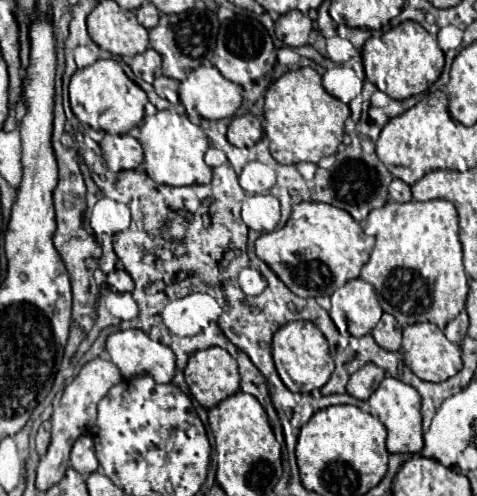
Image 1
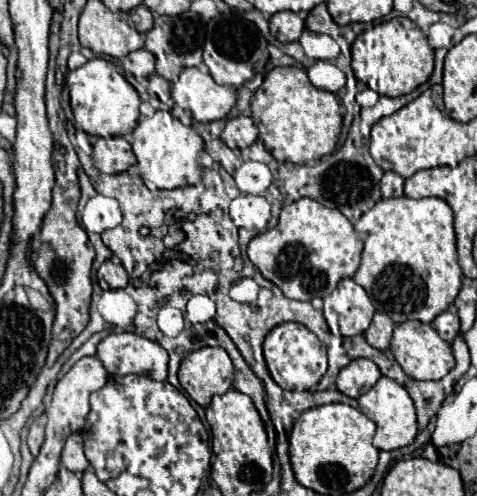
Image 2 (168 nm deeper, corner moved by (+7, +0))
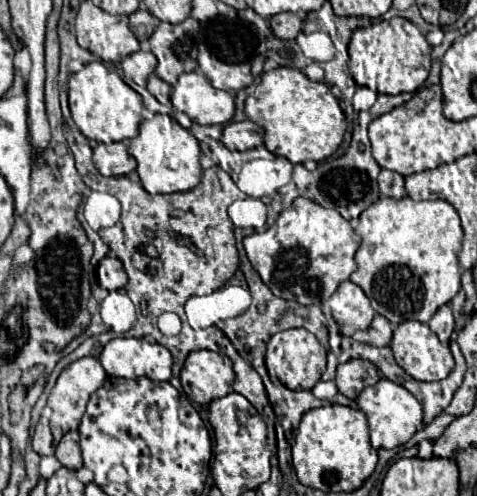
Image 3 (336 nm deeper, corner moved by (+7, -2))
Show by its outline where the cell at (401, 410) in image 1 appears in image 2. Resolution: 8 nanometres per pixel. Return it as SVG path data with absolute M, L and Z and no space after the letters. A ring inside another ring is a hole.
M381 376L377 380L377 384L359 398L359 410L369 420L373 420L377 424L377 434L375 434L375 440L373 440L375 448L379 448L379 450L397 450L397 448L413 444L413 440L417 436L415 404L413 404L411 396L407 394L407 390L401 384L397 384L395 380Z

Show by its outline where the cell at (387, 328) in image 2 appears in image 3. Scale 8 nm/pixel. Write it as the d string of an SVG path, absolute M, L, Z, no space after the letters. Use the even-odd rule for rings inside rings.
M375 314L371 326L369 326L369 344L371 346L387 346L391 342L391 336L393 336L393 324L381 316L381 314Z

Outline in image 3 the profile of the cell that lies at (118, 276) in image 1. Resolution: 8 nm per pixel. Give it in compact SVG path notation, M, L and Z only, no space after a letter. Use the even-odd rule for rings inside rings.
M105 256L99 262L97 278L105 290L121 290L127 284L127 272L125 272L121 260L115 256Z

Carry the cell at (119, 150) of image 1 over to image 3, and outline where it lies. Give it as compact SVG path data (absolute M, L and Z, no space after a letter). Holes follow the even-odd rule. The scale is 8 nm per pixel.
M123 142L97 144L93 148L93 162L103 176L125 176L137 168Z

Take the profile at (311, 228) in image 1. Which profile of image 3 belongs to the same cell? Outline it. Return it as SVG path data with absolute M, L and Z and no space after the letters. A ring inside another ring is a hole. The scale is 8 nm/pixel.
M295 198L271 228L243 240L251 266L259 272L271 292L305 306L321 304L343 280L349 280L351 272L357 268L353 258L359 244L361 238L337 210L323 208L307 198Z

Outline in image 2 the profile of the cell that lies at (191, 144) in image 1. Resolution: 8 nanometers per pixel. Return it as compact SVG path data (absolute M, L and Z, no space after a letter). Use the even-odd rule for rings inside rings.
M157 110L151 118L141 116L137 128L133 130L131 146L137 156L141 178L149 190L161 190L161 188L173 190L179 186L201 182L201 166L197 158L199 158L199 152L203 150L203 140L191 126L183 126L169 112Z

